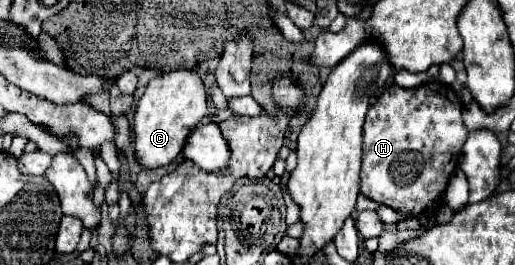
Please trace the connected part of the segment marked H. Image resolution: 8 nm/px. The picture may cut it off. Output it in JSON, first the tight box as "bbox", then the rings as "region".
{"bbox":[361,82,467,216],"region":[[[427,82],[419,88],[411,88],[411,90],[405,90],[397,84],[389,86],[373,106],[369,106],[369,112],[367,112],[367,118],[365,118],[365,126],[363,126],[363,162],[361,162],[361,194],[371,198],[373,202],[377,204],[385,204],[389,208],[393,208],[397,214],[401,216],[421,216],[423,212],[431,212],[435,214],[443,202],[443,194],[445,194],[445,188],[447,188],[447,182],[453,174],[453,170],[457,168],[457,162],[459,162],[459,154],[461,154],[461,148],[463,148],[463,142],[467,138],[467,132],[463,128],[463,118],[461,118],[461,110],[463,110],[463,104],[459,102],[457,94],[447,86],[447,84],[441,84],[441,82]]]}

